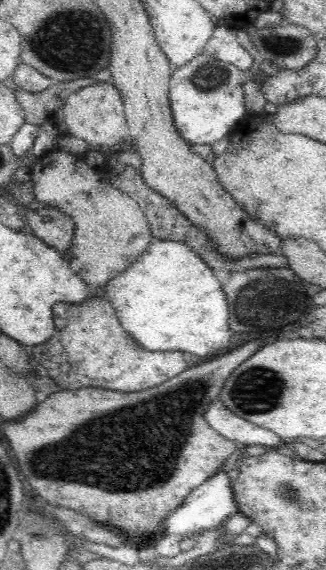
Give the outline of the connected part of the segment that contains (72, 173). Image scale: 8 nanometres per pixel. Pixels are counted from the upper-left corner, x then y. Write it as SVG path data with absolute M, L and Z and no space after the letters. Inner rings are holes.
M58 150L51 154L51 158L38 157L29 172L35 200L59 209L75 222L71 246L62 255L69 262L70 269L87 283L93 293L129 268L155 238L137 201L113 187L103 170L99 174L83 162L71 164L65 160L67 156L71 153Z

